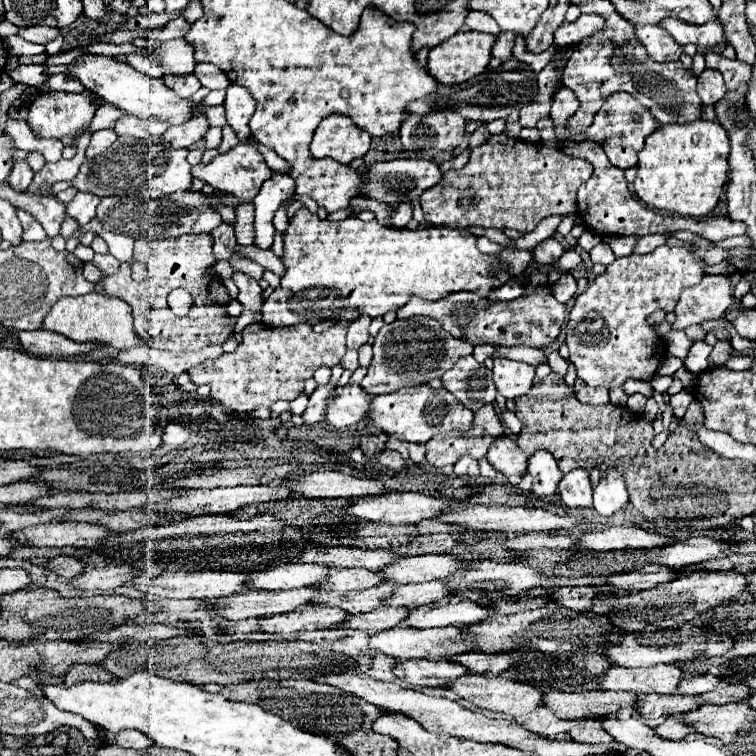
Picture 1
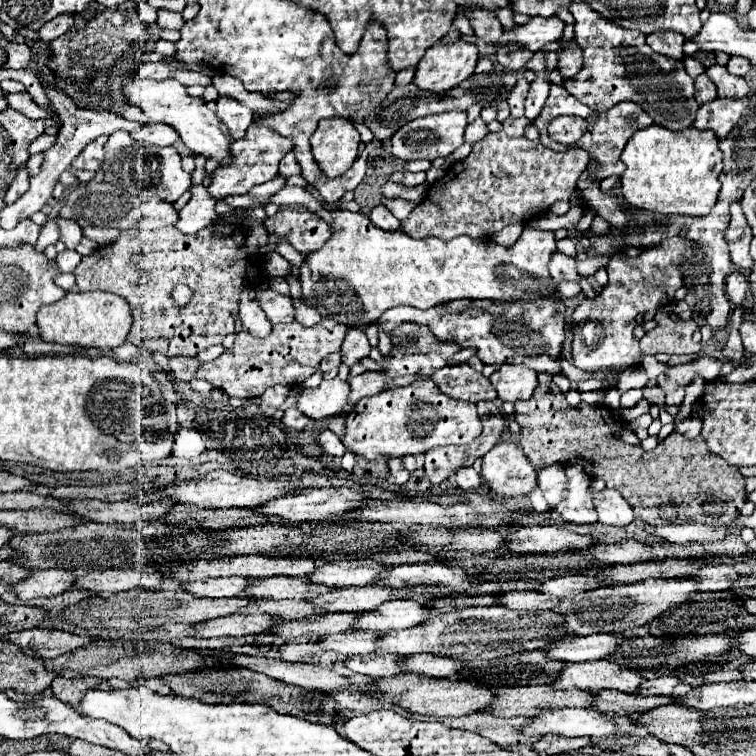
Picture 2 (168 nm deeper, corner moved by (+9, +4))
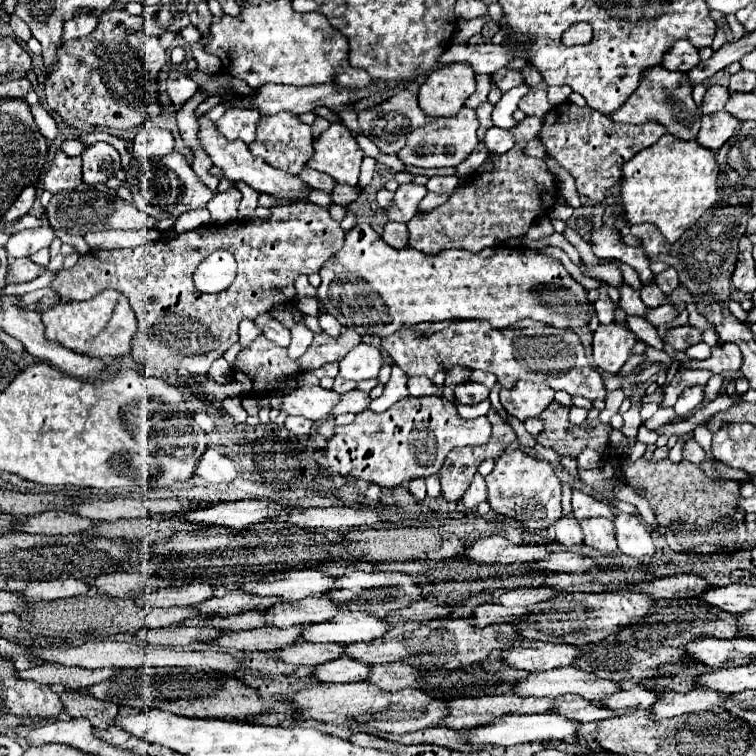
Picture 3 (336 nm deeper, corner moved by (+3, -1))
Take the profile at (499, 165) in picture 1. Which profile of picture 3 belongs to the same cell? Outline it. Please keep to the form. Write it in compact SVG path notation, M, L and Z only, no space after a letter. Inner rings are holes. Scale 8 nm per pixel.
M527 116L517 124L517 128L511 130L517 138L513 148L507 154L489 154L491 158L495 158L495 170L473 176L473 180L457 190L449 198L449 202L431 210L427 216L421 218L417 214L407 224L409 246L425 254L439 254L449 248L481 252L483 248L499 246L509 238L525 236L531 224L535 224L539 216L545 216L549 212L557 194L555 176L549 172L547 164L541 158L523 156L523 146L529 140L537 138L541 124L541 118Z

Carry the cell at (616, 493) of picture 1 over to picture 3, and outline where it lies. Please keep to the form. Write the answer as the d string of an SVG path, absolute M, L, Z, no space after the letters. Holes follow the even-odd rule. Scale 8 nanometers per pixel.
M621 512L619 516L615 516L615 530L623 554L633 558L645 558L645 556L653 558L657 554L651 530L645 526L645 522L639 516Z

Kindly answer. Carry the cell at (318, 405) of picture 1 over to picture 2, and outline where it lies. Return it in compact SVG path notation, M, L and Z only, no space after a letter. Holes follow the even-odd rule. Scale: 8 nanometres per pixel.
M291 409L291 411L285 411L285 415L283 415L283 419L281 419L281 421L283 421L287 427L291 427L291 429L301 431L301 429L305 429L305 427L307 427L309 417L307 417L305 413L297 411L297 409Z

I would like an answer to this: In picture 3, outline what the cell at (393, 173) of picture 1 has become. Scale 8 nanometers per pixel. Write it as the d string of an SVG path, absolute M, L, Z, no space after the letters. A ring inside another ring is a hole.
M401 184L393 196L393 204L385 210L387 220L395 222L409 222L417 214L419 202L425 198L427 188L417 184Z

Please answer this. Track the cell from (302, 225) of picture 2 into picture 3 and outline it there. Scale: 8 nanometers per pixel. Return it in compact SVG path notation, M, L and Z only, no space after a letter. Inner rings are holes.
M275 204L271 218L235 220L223 228L205 226L173 240L161 240L125 250L93 250L79 258L71 270L59 270L51 288L65 300L91 300L99 290L113 288L127 296L135 318L155 318L163 312L173 314L177 302L193 300L193 272L215 250L229 250L237 260L237 278L233 280L231 300L235 312L243 318L269 312L275 304L293 302L295 280L299 274L319 272L325 260L343 246L343 230L331 218L327 208L307 204Z

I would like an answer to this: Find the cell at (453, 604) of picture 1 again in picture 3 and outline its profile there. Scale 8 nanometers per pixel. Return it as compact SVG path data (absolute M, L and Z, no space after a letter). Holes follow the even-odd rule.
M337 612L331 620L321 624L311 624L299 636L301 642L333 642L333 644L353 644L369 642L375 636L383 636L389 624L377 616L365 612Z

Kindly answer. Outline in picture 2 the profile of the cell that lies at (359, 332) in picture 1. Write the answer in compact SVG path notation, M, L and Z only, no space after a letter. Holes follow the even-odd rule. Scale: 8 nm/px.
M349 327L345 341L341 345L341 355L343 355L343 363L347 367L351 367L353 363L357 363L359 359L367 357L371 353L371 345L365 337L365 329L363 327Z

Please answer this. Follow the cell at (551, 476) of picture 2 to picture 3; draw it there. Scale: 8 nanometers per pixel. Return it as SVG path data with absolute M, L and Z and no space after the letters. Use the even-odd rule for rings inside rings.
M573 490L573 512L575 512L577 520L585 520L585 518L613 520L615 518L613 510L605 502L599 502L597 498L593 498L581 490Z

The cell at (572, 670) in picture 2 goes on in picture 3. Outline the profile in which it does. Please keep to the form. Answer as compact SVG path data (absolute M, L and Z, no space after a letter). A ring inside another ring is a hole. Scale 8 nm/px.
M573 666L555 668L551 672L541 672L541 674L529 674L527 678L515 682L517 696L537 696L537 698L541 698L541 696L555 698L559 694L577 694L585 700L599 702L617 690L619 690L617 682L601 680L595 674L581 672Z

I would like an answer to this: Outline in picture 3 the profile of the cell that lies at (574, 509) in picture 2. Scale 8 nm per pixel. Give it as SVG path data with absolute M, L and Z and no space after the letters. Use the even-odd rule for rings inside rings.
M603 518L583 520L581 530L585 534L585 544L591 548L597 548L603 556L621 554L615 540L615 526L611 520L603 520Z

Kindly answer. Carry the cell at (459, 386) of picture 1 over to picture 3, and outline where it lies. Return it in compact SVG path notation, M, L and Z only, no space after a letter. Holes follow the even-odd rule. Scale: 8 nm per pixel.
M465 382L455 386L455 396L462 405L473 406L489 398L489 390L477 382Z

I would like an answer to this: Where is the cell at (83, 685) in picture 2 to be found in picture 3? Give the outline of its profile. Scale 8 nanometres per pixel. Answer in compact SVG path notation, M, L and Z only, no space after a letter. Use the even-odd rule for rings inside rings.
M61 692L59 696L71 718L87 718L97 730L109 728L119 710L119 706L111 702L95 700L93 696L83 696L79 692Z

